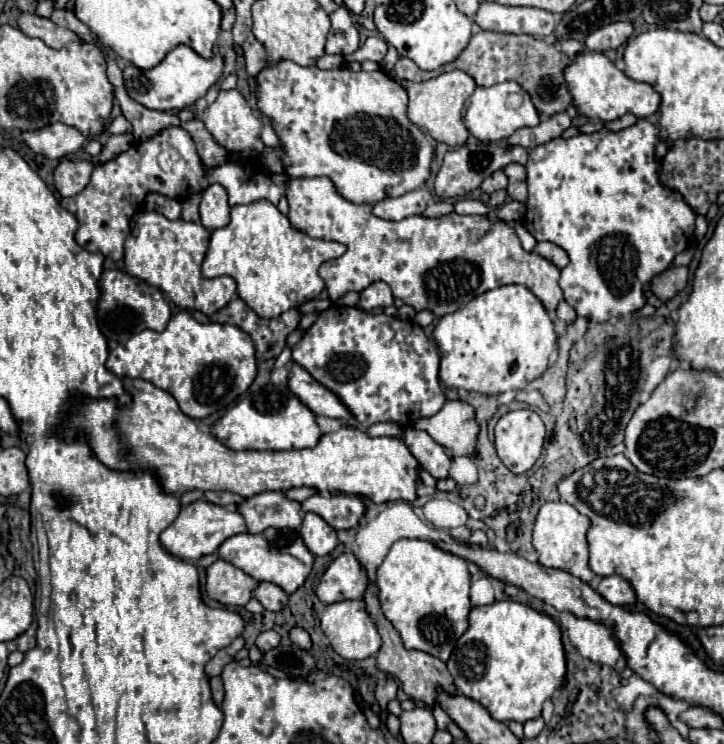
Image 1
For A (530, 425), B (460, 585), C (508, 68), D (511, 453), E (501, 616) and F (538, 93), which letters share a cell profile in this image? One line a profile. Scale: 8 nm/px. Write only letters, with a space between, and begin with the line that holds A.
A D
B
C F
E

